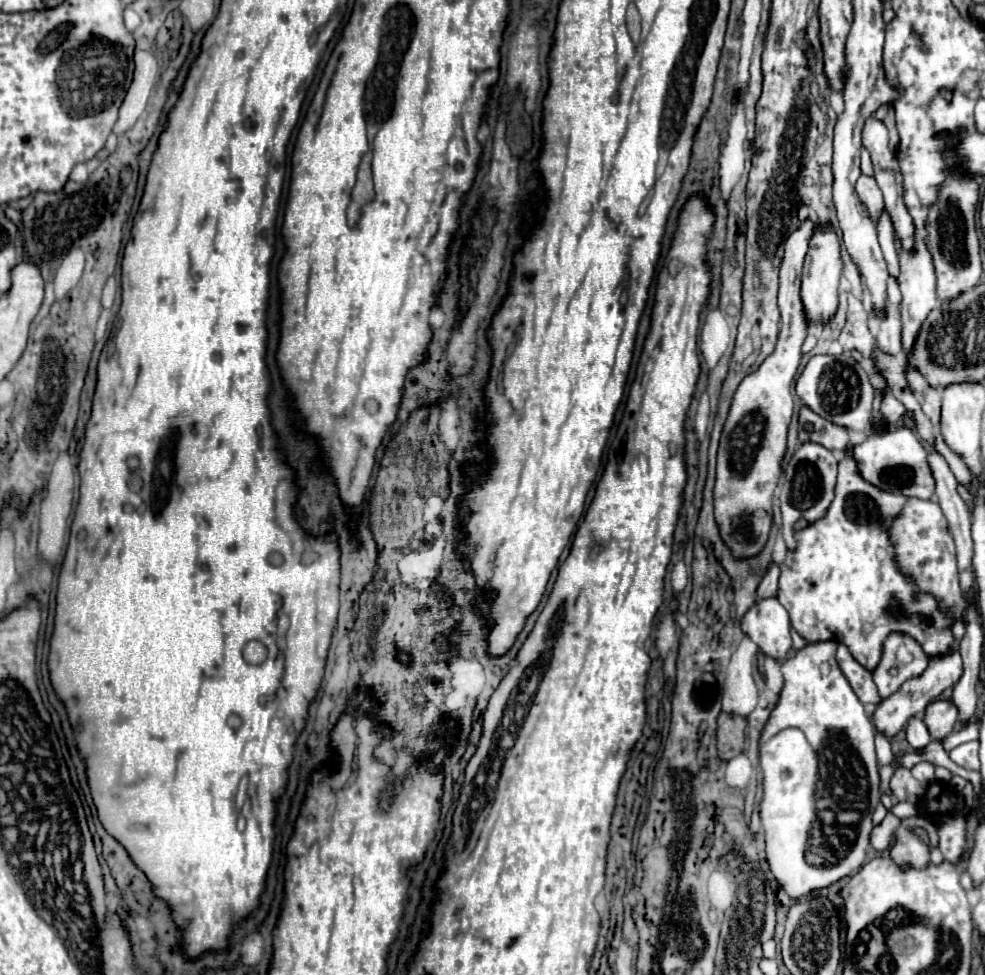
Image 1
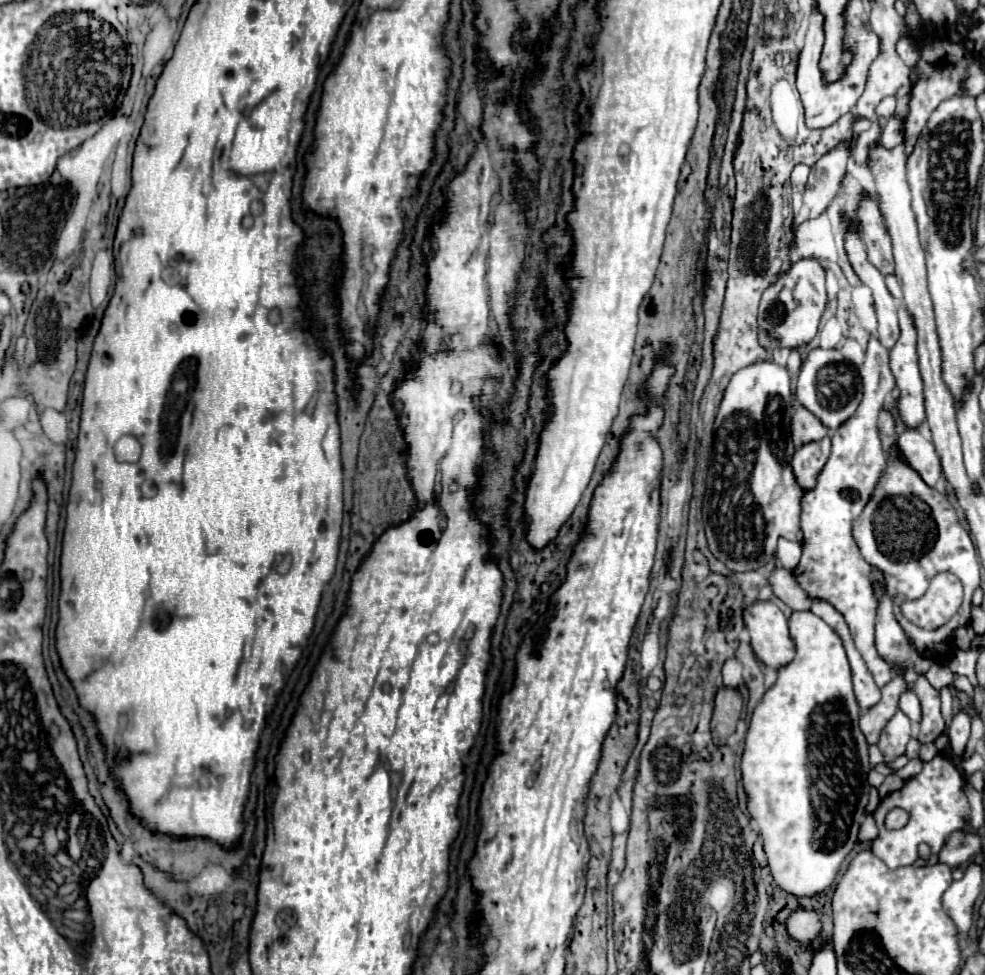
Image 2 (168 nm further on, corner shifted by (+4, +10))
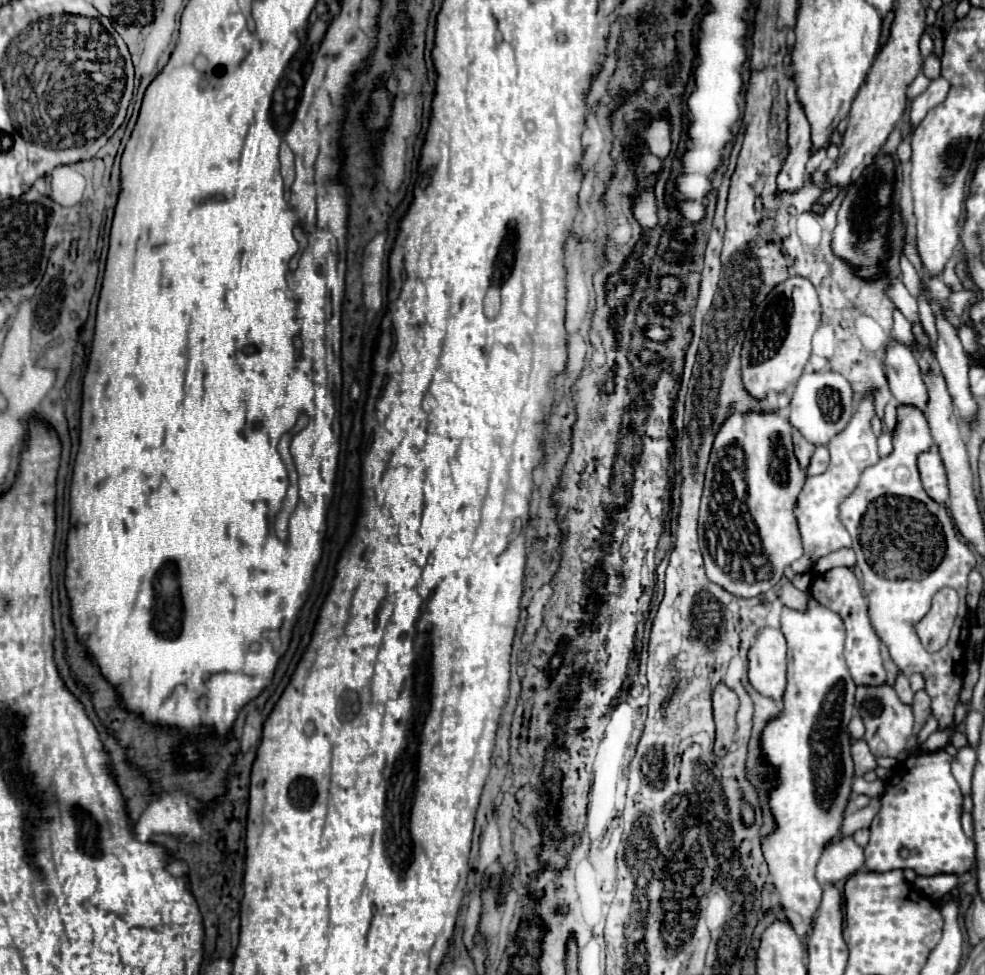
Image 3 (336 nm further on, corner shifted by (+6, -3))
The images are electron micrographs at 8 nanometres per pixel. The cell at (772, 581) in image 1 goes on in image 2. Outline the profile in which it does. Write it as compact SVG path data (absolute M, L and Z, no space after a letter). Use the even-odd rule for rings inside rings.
M774 568L774 572L768 578L768 584L770 584L774 596L780 598L792 610L810 610L812 600L796 584L796 580L792 578L792 572L788 572L786 568Z

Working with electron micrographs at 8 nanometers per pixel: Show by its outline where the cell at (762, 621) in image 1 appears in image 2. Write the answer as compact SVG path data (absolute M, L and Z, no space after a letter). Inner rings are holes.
M756 600L742 612L750 628L754 654L770 668L780 668L794 658L794 644L788 634L788 620L772 600Z

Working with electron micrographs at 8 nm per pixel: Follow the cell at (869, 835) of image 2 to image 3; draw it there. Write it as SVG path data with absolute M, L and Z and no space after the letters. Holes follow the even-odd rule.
M852 837L826 847L824 853L830 853L830 861L832 861L830 865L834 865L834 871L832 871L832 875L818 875L818 871L816 871L816 879L822 885L846 881L850 875L858 873L864 867L864 849L860 845L856 845Z

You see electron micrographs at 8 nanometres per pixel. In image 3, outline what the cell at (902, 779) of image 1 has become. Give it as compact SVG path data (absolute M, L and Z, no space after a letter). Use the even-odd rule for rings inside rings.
M884 683L882 687L858 687L856 689L856 713L862 717L864 727L866 727L866 743L870 747L870 751L878 757L896 757L898 761L904 761L904 749L906 749L906 741L912 735L912 723L914 723L914 715L912 715L912 707L902 703L894 691L892 685Z

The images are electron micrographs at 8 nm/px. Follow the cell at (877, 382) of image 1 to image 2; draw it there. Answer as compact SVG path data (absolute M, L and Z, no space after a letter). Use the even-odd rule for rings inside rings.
M870 338L868 342L866 360L860 366L860 376L864 384L864 398L860 402L860 408L854 418L834 430L832 454L818 476L818 484L802 498L802 558L792 574L810 598L832 604L844 618L848 618L856 650L862 654L876 684L882 688L894 676L894 672L880 672L880 656L874 646L878 598L876 586L870 580L872 564L864 562L852 536L852 524L862 514L868 498L872 498L872 490L876 488L876 482L880 482L886 466L886 452L882 450L878 438L876 420L884 400L896 386L896 380L892 378L890 370L890 350L882 346L878 338Z

